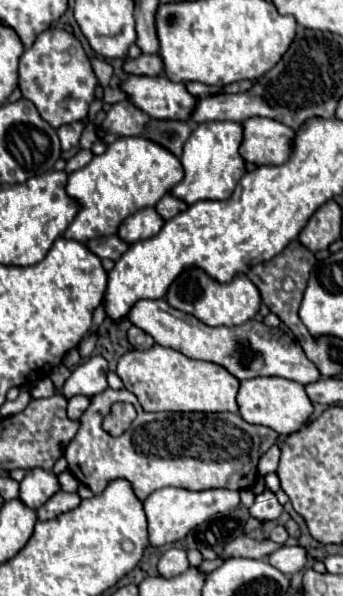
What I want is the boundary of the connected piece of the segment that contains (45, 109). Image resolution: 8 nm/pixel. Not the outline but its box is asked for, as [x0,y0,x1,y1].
[19,29,97,129]

